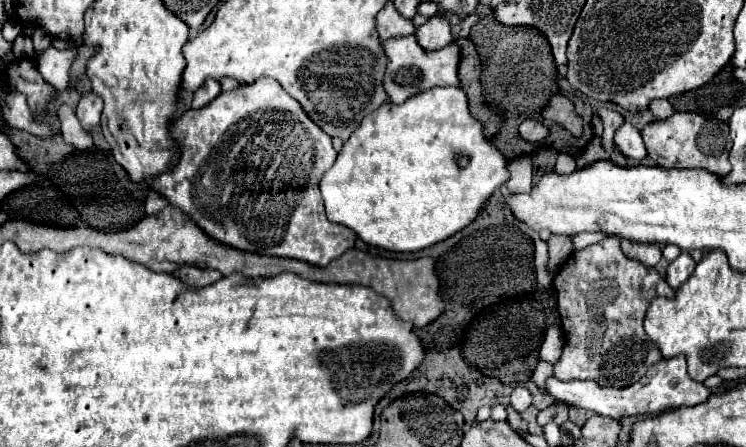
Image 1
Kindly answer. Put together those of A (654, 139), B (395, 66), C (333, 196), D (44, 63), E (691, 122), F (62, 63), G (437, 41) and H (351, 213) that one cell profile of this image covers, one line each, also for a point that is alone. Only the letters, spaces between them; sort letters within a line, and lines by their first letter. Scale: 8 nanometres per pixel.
A E
B
C H
D F
G

